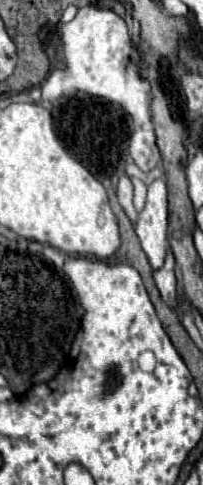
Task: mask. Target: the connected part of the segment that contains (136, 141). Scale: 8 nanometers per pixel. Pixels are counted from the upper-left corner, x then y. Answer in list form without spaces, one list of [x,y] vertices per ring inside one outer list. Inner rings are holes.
[[[135,129],[129,139],[129,153],[137,167],[145,173],[155,169],[161,163],[161,153],[157,147],[157,137],[153,129]]]

